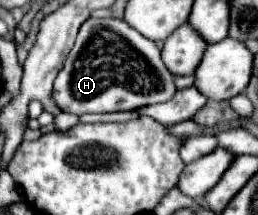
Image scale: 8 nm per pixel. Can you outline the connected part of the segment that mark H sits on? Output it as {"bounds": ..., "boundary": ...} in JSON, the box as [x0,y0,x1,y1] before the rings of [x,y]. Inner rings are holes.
{"bounds":[54,17,176,113],"boundary":[[[90,17],[82,23],[76,43],[66,57],[64,67],[60,69],[54,81],[54,101],[64,113],[112,113],[112,111],[134,111],[144,105],[168,101],[176,93],[174,75],[164,67],[160,59],[160,49],[154,41],[142,37],[136,29],[132,29],[124,19],[114,17]]]}

